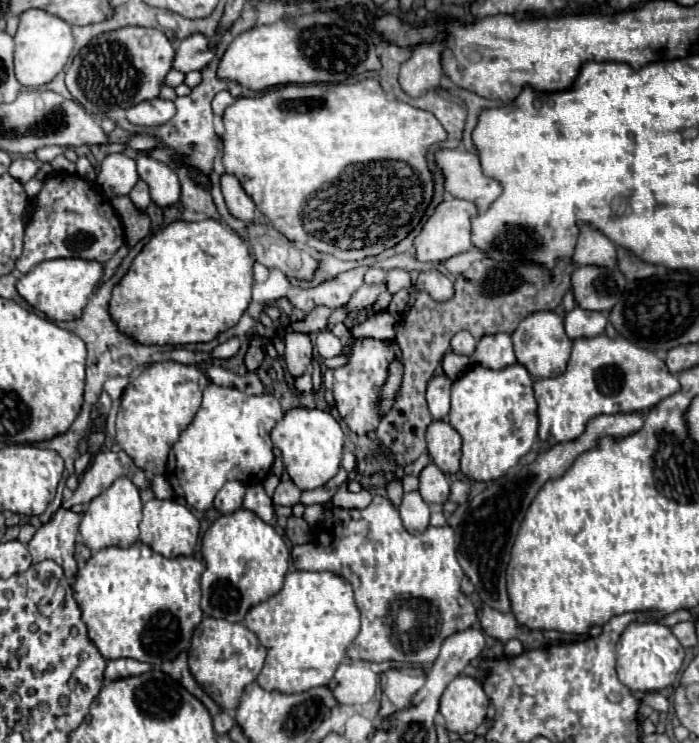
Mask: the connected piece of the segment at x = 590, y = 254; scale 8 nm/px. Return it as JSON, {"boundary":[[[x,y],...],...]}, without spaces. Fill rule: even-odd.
{"boundary":[[[580,225],[580,235],[576,243],[576,251],[572,257],[578,265],[596,265],[596,267],[616,267],[616,247],[614,243],[592,229],[590,225]]]}

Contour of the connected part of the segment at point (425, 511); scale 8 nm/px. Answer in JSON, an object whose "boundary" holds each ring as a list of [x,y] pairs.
{"boundary":[[[418,491],[404,493],[402,505],[400,505],[400,517],[402,517],[406,531],[410,531],[412,535],[418,535],[428,527],[430,509],[428,509],[428,505],[424,503],[424,499],[420,497]]]}

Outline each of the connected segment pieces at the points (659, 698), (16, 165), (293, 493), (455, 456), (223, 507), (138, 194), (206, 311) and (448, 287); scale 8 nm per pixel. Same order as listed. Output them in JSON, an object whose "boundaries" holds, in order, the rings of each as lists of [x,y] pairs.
{"boundaries":[[[[659,692],[649,693],[642,700],[643,703],[651,706],[655,711],[663,713],[669,708],[669,702],[665,696]]],[[[16,157],[16,159],[12,161],[8,173],[10,173],[14,179],[18,179],[20,183],[26,183],[28,177],[32,177],[32,171],[30,171],[30,169],[32,169],[32,167],[30,167],[30,163],[28,163],[28,157]]],[[[284,477],[284,479],[280,481],[280,485],[276,487],[272,501],[278,503],[278,505],[284,505],[284,507],[292,507],[292,505],[296,505],[296,503],[300,501],[300,493],[302,493],[302,491],[292,483],[292,479]]],[[[432,421],[426,431],[428,453],[432,461],[446,473],[454,475],[460,469],[460,445],[462,439],[456,429],[446,421]]],[[[230,481],[226,483],[218,495],[214,497],[214,509],[218,513],[232,513],[236,509],[242,507],[242,499],[244,499],[244,493],[246,493],[246,487],[238,481]]],[[[138,181],[136,185],[134,185],[134,189],[130,191],[130,199],[134,201],[134,205],[138,207],[138,209],[146,209],[148,205],[150,205],[150,193],[148,193],[148,185],[144,183],[144,181]]],[[[204,219],[196,223],[186,223],[186,221],[174,221],[154,233],[150,241],[142,247],[142,251],[134,257],[128,273],[118,281],[118,287],[114,287],[114,295],[110,299],[110,315],[114,315],[114,323],[126,331],[126,335],[134,335],[138,343],[150,343],[150,345],[186,345],[186,343],[204,343],[216,339],[218,333],[234,327],[242,313],[248,309],[248,303],[252,301],[252,257],[250,257],[250,247],[224,223],[214,221],[214,219]]],[[[440,271],[420,273],[414,283],[422,283],[422,285],[416,285],[416,289],[426,291],[436,301],[446,301],[446,299],[452,299],[452,295],[454,295],[454,283]]]]}

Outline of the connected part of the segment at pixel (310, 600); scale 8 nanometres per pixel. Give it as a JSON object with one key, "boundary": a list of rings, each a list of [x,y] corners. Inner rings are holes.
{"boundary":[[[292,571],[286,575],[278,595],[246,613],[244,625],[254,631],[268,651],[256,683],[266,691],[302,693],[330,683],[346,655],[346,647],[360,631],[360,613],[350,583],[340,575],[330,571]]]}

